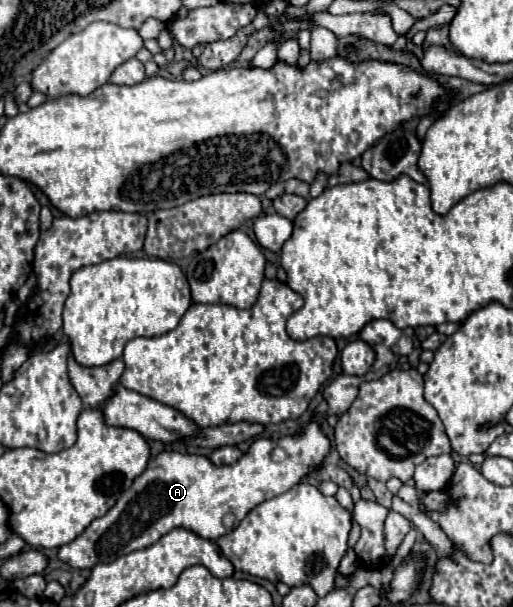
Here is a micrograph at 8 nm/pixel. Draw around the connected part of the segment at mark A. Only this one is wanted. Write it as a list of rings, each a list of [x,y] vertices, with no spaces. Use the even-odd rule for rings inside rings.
[[[318,421],[306,425],[306,431],[298,437],[284,437],[278,441],[256,439],[248,453],[244,453],[234,465],[216,467],[204,455],[164,451],[148,461],[146,471],[128,491],[124,491],[124,495],[120,495],[116,505],[104,517],[94,519],[78,539],[58,549],[58,559],[70,567],[92,569],[98,563],[112,563],[122,555],[144,549],[176,527],[190,529],[202,539],[216,541],[224,533],[236,529],[250,509],[296,485],[306,473],[322,463],[328,451],[330,441],[320,431]],[[276,447],[286,453],[282,461],[272,459]]]

